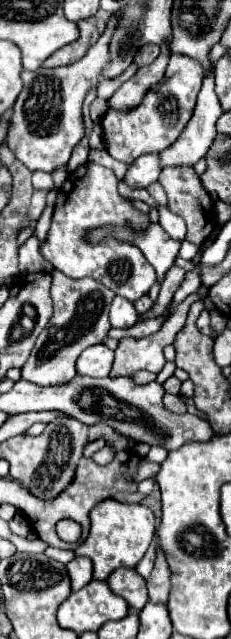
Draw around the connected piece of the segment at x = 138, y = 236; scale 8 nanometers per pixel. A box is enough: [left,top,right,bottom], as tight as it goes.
[85,223,181,281]

